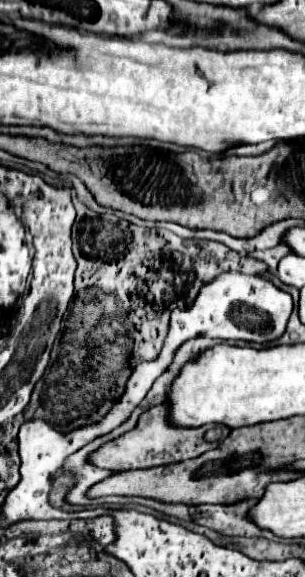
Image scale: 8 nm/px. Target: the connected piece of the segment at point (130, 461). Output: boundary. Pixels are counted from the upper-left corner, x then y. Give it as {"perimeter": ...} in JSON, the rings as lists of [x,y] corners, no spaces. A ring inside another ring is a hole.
{"perimeter":[[[166,404],[152,406],[144,414],[140,414],[136,426],[122,434],[116,440],[106,442],[98,450],[94,450],[88,456],[88,462],[98,468],[122,472],[122,470],[136,470],[136,468],[154,468],[162,464],[174,464],[188,458],[196,458],[208,450],[208,446],[202,446],[202,428],[176,428],[166,422]]]}

